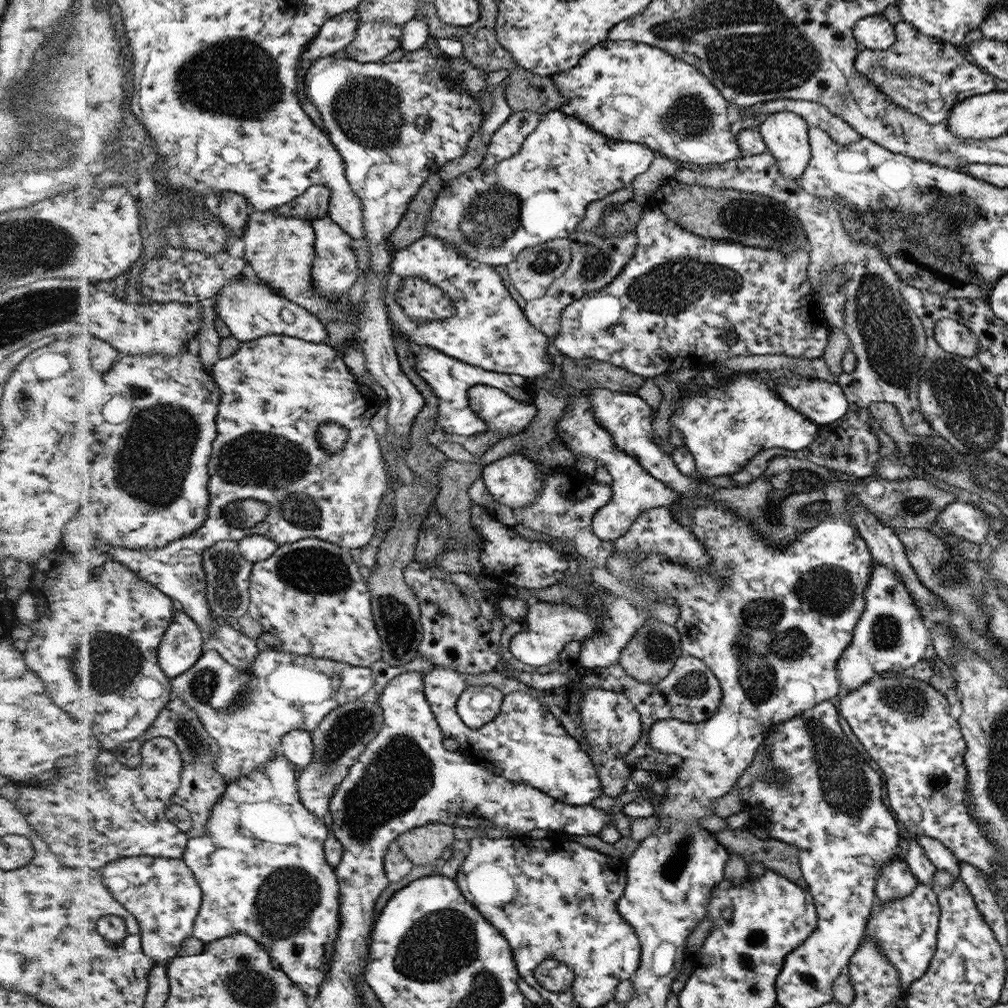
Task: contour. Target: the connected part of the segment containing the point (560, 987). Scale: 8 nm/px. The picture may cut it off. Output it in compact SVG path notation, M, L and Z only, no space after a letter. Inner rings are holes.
M546 959L534 969L534 978L542 985L542 988L560 993L572 988L575 974L568 966L564 966L563 962Z

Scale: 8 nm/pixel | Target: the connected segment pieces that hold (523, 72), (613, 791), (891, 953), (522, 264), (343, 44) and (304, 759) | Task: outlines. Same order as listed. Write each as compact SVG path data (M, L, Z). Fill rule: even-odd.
M518 65L509 68L505 86L503 93L514 113L532 111L543 115L565 103L550 76L534 74Z
M586 686L582 699L578 701L578 708L584 737L591 744L584 744L583 748L595 762L603 793L617 798L629 788L631 772L634 771L625 764L625 756L643 734L639 712L625 695L604 689L590 689L590 686Z
M919 884L912 894L904 898L880 902L871 909L866 934L874 938L876 946L883 950L883 954L900 971L901 991L904 994L930 968L932 957L938 948L940 920L942 908L939 906L938 891L925 884Z
M569 237L558 238L551 241L532 246L520 253L515 261L505 268L508 282L515 288L516 294L525 301L542 298L552 284L570 268L571 264L571 243Z
M355 8L331 18L311 42L301 62L316 61L318 58L334 55L338 50L346 49L353 41L359 24Z
M299 729L290 732L290 735L284 737L283 746L280 752L285 754L288 760L295 762L299 770L308 768L315 761L316 745L313 734Z

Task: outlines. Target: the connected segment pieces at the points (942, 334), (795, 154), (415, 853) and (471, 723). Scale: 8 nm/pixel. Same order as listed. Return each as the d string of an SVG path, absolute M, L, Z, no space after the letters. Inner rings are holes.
M950 318L936 322L935 339L950 354L975 356L978 352L978 338L966 326Z
M792 111L775 112L761 120L758 131L769 154L777 158L781 173L796 183L811 159L810 126L807 120Z
M443 822L419 826L395 838L401 851L416 866L434 864L454 840L454 829Z
M490 685L472 686L462 692L456 710L466 726L475 728L492 722L505 707L506 696Z

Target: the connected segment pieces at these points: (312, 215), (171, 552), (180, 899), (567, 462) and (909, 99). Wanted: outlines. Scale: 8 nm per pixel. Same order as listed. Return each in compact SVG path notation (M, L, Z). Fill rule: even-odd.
M328 186L310 187L308 192L290 204L284 204L274 212L284 217L302 218L312 222L328 218L328 206L332 202L332 191Z
M284 335L262 337L258 340L245 342L239 352L234 356L221 359L215 366L213 374L215 380L223 390L223 401L221 402L221 411L218 420L219 437L216 439L214 453L209 466L212 475L209 517L202 525L202 528L196 530L196 532L193 532L191 535L183 536L180 540L171 542L164 548L152 547L151 549L134 550L128 547L117 547L110 543L89 539L92 541L93 547L99 548L101 552L107 552L114 560L123 562L134 572L145 577L148 582L151 582L154 586L160 587L160 590L163 590L168 596L178 600L179 605L183 607L192 618L199 622L199 625L204 631L208 632L215 631L218 622L216 622L214 616L212 616L213 608L207 597L208 577L206 567L204 566L203 555L206 549L211 549L217 542L223 540L232 539L241 541L247 536L252 536L256 533L273 538L280 546L294 544L295 542L300 542L307 538L321 538L325 541L336 543L338 546L345 546L346 549L358 551L362 546L368 545L376 534L375 520L379 512L379 504L381 503L383 494L389 489L387 484L391 479L389 470L387 470L388 465L384 463L384 456L382 448L379 446L379 439L376 439L377 435L372 427L370 427L370 419L377 412L383 401L374 391L361 383L358 378L351 373L350 368L343 361L343 357L328 343L308 342L306 339ZM327 422L341 424L344 428L347 428L349 432L345 447L338 452L328 452L321 446L321 442L319 442L319 428Z
M128 857L111 862L103 869L104 882L127 909L135 914L143 930L145 953L158 964L166 964L179 956L184 944L195 937L195 924L203 909L204 891L195 871L184 859L156 857Z
M535 378L528 379L532 383L535 397L533 398L534 405L538 408L538 412L531 424L523 432L506 436L499 440L490 449L484 452L481 462L483 466L488 466L492 462L496 462L502 458L507 458L508 455L523 452L523 454L530 460L538 462L538 464L546 464L550 468L570 468L575 465L576 456L573 455L571 448L568 448L563 443L563 440L557 433L557 422L565 415L567 411L566 399L554 397L550 392L538 387L535 384Z
M906 21L897 22L895 32L897 33L896 40L886 50L872 50L862 47L855 58L855 69L859 74L867 76L879 92L885 94L885 97L889 98L890 102L895 102L900 108L923 118L928 124L940 124L945 122L951 108L957 102L971 96L996 90L996 78L974 62L967 60L961 47L946 42L943 38L924 34L914 28L913 24Z

